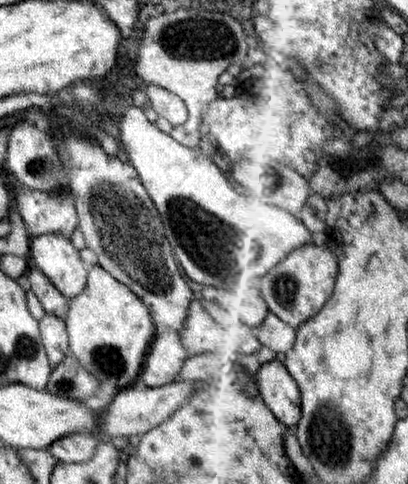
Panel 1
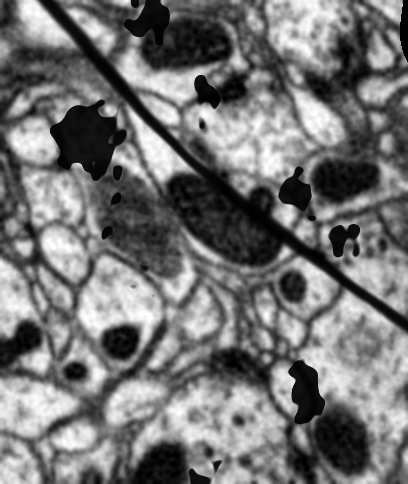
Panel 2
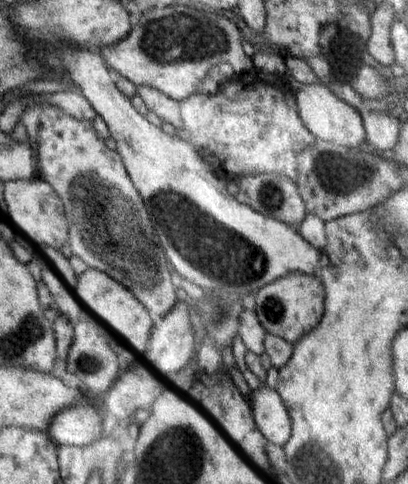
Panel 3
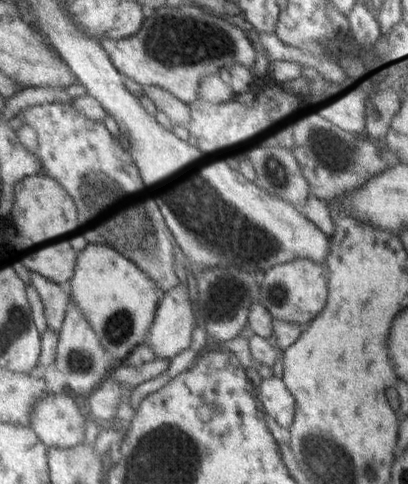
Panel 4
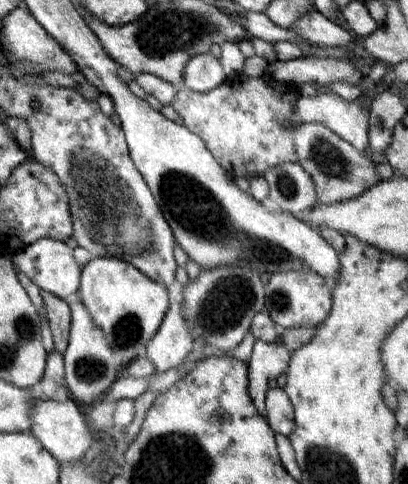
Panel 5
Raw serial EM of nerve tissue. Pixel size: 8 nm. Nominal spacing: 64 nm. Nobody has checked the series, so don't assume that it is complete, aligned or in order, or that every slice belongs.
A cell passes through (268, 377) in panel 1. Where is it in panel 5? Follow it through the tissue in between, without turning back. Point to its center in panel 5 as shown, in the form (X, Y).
(281, 412)

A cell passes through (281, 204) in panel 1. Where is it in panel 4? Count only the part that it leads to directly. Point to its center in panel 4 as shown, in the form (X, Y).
(278, 172)

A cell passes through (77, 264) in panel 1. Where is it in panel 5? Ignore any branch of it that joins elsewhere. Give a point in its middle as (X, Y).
(50, 264)

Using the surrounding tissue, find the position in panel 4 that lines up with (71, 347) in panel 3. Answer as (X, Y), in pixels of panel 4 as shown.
(56, 345)

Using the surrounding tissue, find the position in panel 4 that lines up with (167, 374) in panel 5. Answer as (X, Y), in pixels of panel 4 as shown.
(163, 365)

